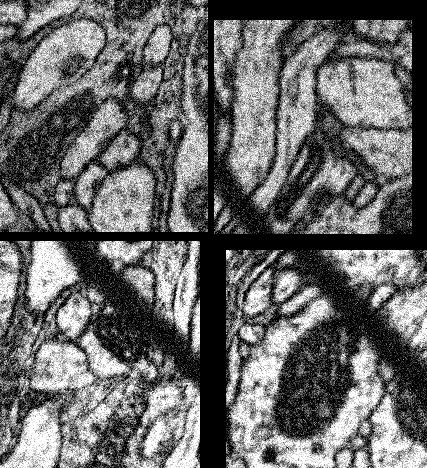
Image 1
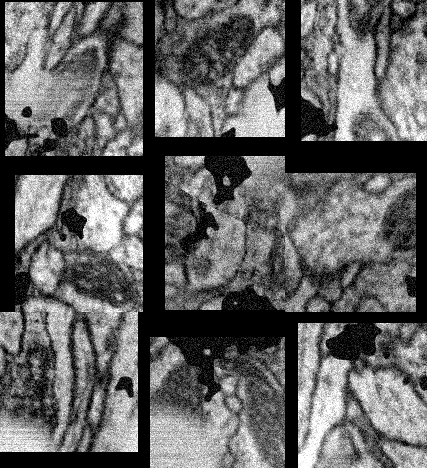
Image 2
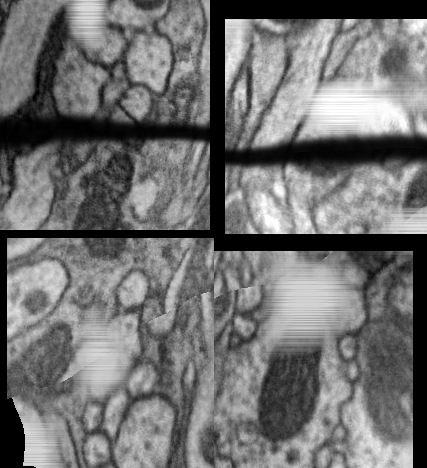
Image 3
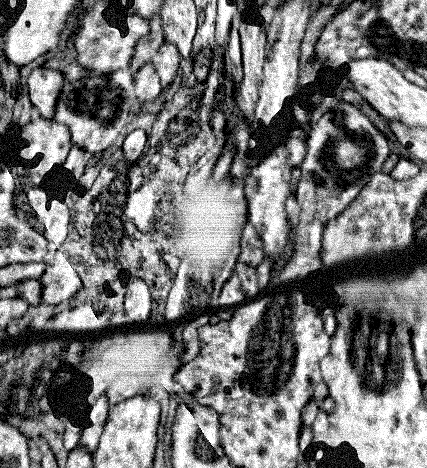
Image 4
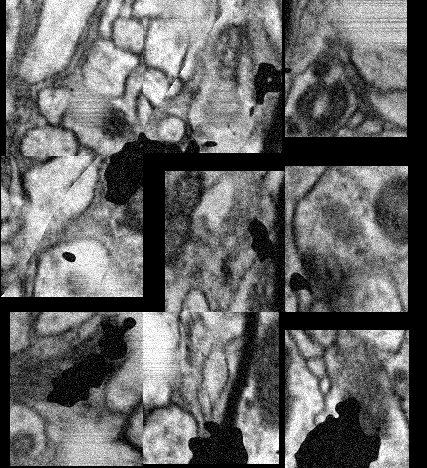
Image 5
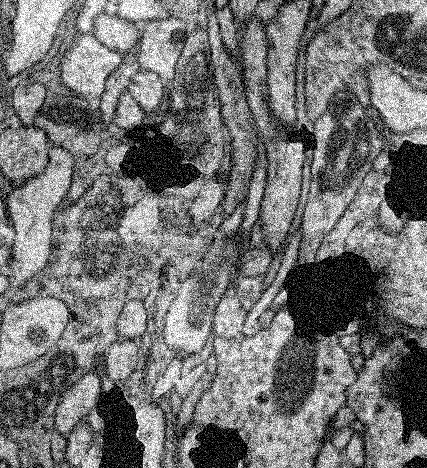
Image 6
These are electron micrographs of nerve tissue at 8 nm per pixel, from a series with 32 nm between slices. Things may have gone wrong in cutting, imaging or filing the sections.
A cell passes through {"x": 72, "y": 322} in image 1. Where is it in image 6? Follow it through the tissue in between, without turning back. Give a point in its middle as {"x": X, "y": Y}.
{"x": 29, "y": 98}

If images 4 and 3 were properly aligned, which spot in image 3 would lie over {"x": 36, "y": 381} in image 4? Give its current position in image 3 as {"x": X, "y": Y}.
{"x": 12, "y": 378}

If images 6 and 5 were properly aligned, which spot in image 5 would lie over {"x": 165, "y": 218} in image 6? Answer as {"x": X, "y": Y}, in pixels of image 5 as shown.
{"x": 237, "y": 201}

